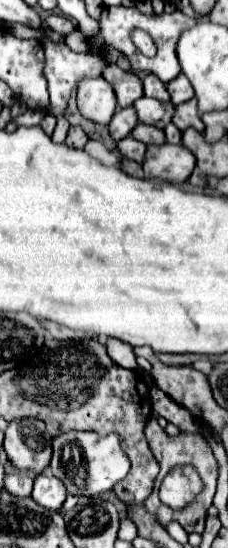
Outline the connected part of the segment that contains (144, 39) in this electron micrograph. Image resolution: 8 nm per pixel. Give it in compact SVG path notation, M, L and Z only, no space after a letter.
M140 29L132 31L132 43L136 43L136 47L138 47L142 53L146 53L148 57L156 55L156 45L152 43L152 37L150 37L146 31L140 31Z

